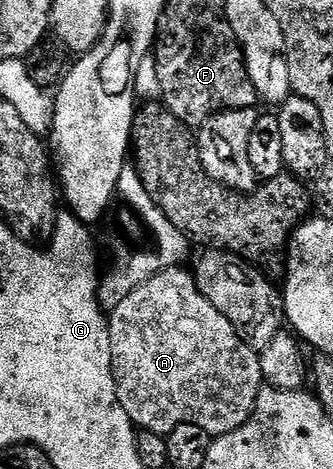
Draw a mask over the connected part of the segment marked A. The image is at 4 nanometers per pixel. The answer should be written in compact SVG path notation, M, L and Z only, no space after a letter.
M167 267L109 312L115 393L136 429L167 437L177 426L201 426L212 438L237 430L255 413L255 399L265 387L259 352L239 337L237 330L201 294L186 267Z

